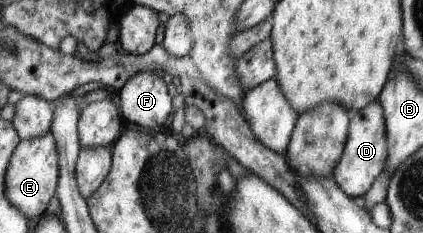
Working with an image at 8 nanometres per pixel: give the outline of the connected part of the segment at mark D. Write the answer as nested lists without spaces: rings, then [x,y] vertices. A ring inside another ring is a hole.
[[[376,100],[364,109],[353,110],[349,124],[349,138],[346,141],[344,156],[337,166],[333,179],[352,198],[363,196],[380,173],[389,158],[388,126],[385,122],[384,107]]]

